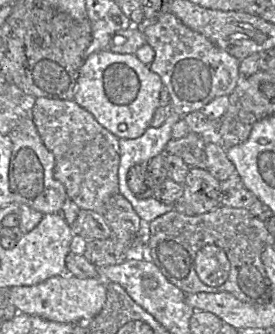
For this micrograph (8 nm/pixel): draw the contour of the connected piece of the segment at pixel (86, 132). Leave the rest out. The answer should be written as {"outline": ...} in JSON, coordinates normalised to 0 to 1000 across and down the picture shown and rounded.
{"outline":[[[131,293],[120,362],[135,392],[200,473],[196,527],[218,542],[291,626],[338,629],[375,644],[400,590],[433,578],[433,416],[273,299]]]}

